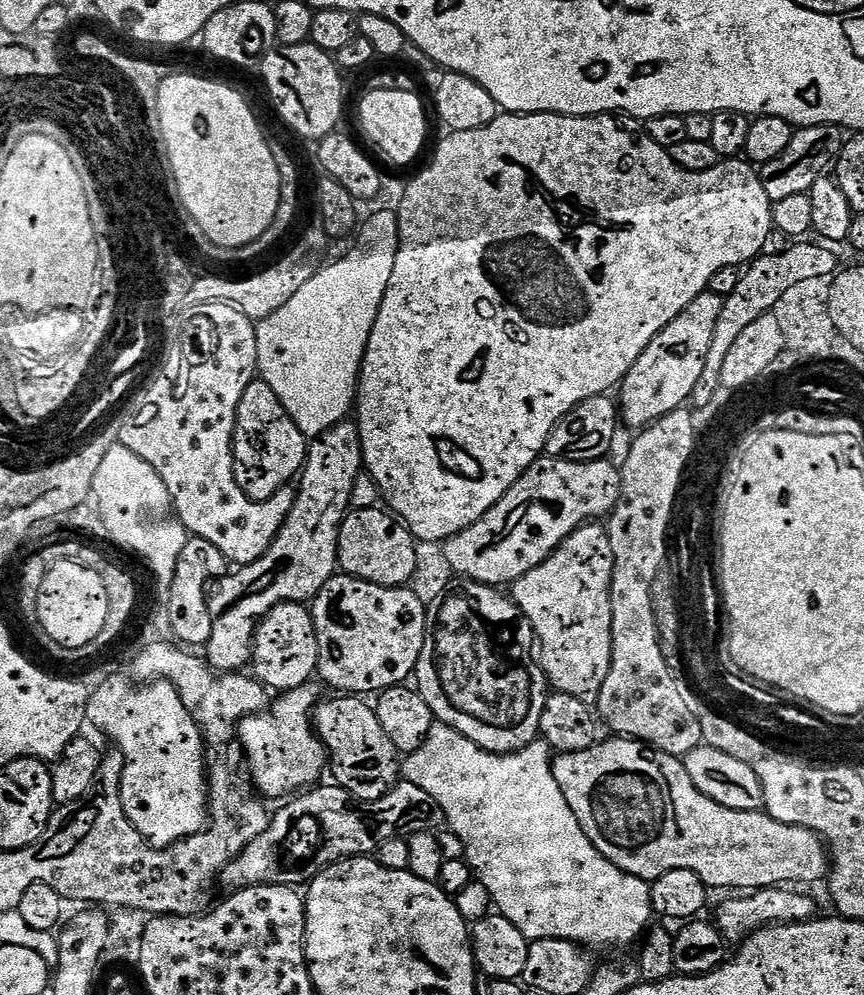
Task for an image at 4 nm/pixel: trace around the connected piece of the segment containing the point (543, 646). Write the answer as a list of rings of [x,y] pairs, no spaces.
[[[603,523],[584,524],[581,528],[573,527],[572,533],[548,559],[515,581],[510,588],[511,599],[516,601],[536,632],[538,655],[551,687],[590,706],[595,705],[600,695],[612,661],[612,578],[617,568],[607,527]]]

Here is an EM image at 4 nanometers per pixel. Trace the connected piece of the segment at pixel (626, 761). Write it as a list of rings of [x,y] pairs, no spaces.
[[[601,739],[589,748],[577,752],[559,753],[551,761],[552,772],[590,842],[627,876],[651,882],[662,878],[662,874],[670,870],[694,870],[694,874],[698,874],[698,878],[702,878],[702,882],[712,890],[759,890],[784,886],[789,882],[804,886],[800,884],[812,884],[815,880],[825,879],[830,868],[830,852],[825,841],[815,832],[778,822],[763,810],[739,812],[721,804],[711,805],[709,828],[705,832],[696,832],[694,821],[680,820],[679,816],[683,804],[688,812],[698,811],[701,804],[700,791],[684,773],[683,763],[675,756],[667,756],[653,748],[651,744],[643,744],[641,740],[611,739]]]

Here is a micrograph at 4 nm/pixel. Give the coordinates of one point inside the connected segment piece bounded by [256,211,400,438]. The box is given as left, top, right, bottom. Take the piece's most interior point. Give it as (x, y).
(309, 353)

